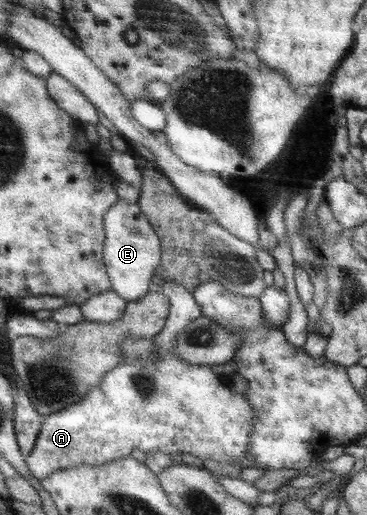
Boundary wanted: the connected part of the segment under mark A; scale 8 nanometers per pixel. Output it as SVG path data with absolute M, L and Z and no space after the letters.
M175 281L162 283L162 293L169 299L170 309L164 327L153 337L155 353L159 358L152 365L123 361L108 371L82 401L47 415L41 424L36 445L25 459L34 478L42 481L50 478L50 475L58 470L74 468L76 465L96 467L110 464L114 460L130 456L132 449L140 449L143 452L160 451L168 455L190 453L203 461L212 459L230 465L238 465L249 455L247 449L257 411L248 396L233 391L229 380L218 375L211 365L191 364L177 354L178 334L203 313L194 299L193 292Z

